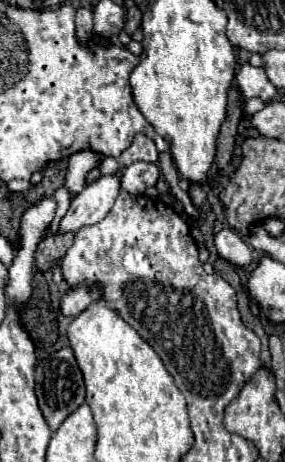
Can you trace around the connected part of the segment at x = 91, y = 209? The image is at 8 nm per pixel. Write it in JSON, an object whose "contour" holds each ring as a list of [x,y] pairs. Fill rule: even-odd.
{"contour":[[[116,171],[112,175],[102,175],[96,181],[88,183],[74,199],[60,221],[62,233],[72,231],[76,233],[84,225],[94,225],[106,217],[106,213],[112,209],[118,193],[120,193],[120,177],[122,171]]]}

